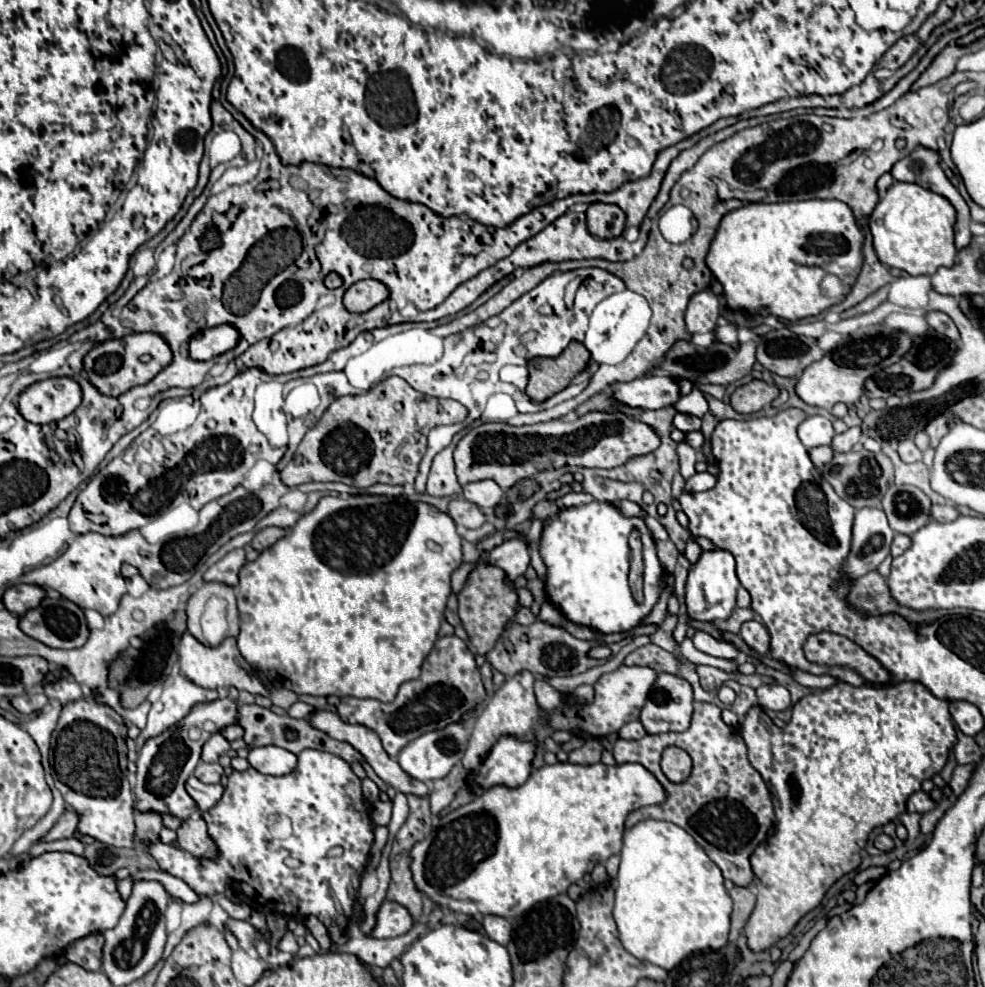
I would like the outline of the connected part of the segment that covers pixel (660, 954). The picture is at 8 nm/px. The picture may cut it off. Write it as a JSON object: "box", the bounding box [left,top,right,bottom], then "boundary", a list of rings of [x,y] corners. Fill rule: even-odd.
{"box":[613,819,731,969],"boundary":[[[647,819],[625,831],[615,887],[613,919],[619,929],[619,941],[631,955],[663,969],[673,969],[695,951],[721,949],[727,945],[729,915],[731,897],[723,885],[719,867],[685,829],[669,821]]]}

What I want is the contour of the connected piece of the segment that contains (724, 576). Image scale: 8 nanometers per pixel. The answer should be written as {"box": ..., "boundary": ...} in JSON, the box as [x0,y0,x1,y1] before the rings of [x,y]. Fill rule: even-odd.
{"box":[685,549,739,621],"boundary":[[[709,549],[701,551],[699,559],[691,563],[687,583],[685,583],[685,605],[689,619],[695,621],[721,621],[731,615],[735,609],[735,593],[739,587],[739,579],[735,575],[735,559],[725,549]]]}

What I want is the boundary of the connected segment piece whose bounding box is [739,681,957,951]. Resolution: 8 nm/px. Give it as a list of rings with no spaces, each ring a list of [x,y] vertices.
[[[839,681],[825,691],[803,697],[793,707],[793,717],[783,729],[771,721],[761,705],[753,705],[739,733],[747,745],[749,763],[765,779],[777,811],[777,833],[767,839],[765,847],[757,847],[755,855],[751,855],[757,905],[747,921],[745,935],[749,947],[761,951],[775,945],[805,913],[815,909],[839,877],[859,867],[859,853],[869,833],[899,817],[907,809],[909,795],[919,791],[925,779],[931,779],[943,769],[951,747],[957,743],[957,733],[951,721],[949,701],[931,695],[917,681],[891,687],[853,687]]]

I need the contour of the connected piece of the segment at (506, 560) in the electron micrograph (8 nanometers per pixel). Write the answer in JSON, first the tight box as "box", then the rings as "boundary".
{"box":[487,539,531,581],"boundary":[[[509,539],[491,551],[487,561],[501,567],[507,573],[507,581],[513,581],[523,575],[531,563],[529,547],[523,539]]]}

